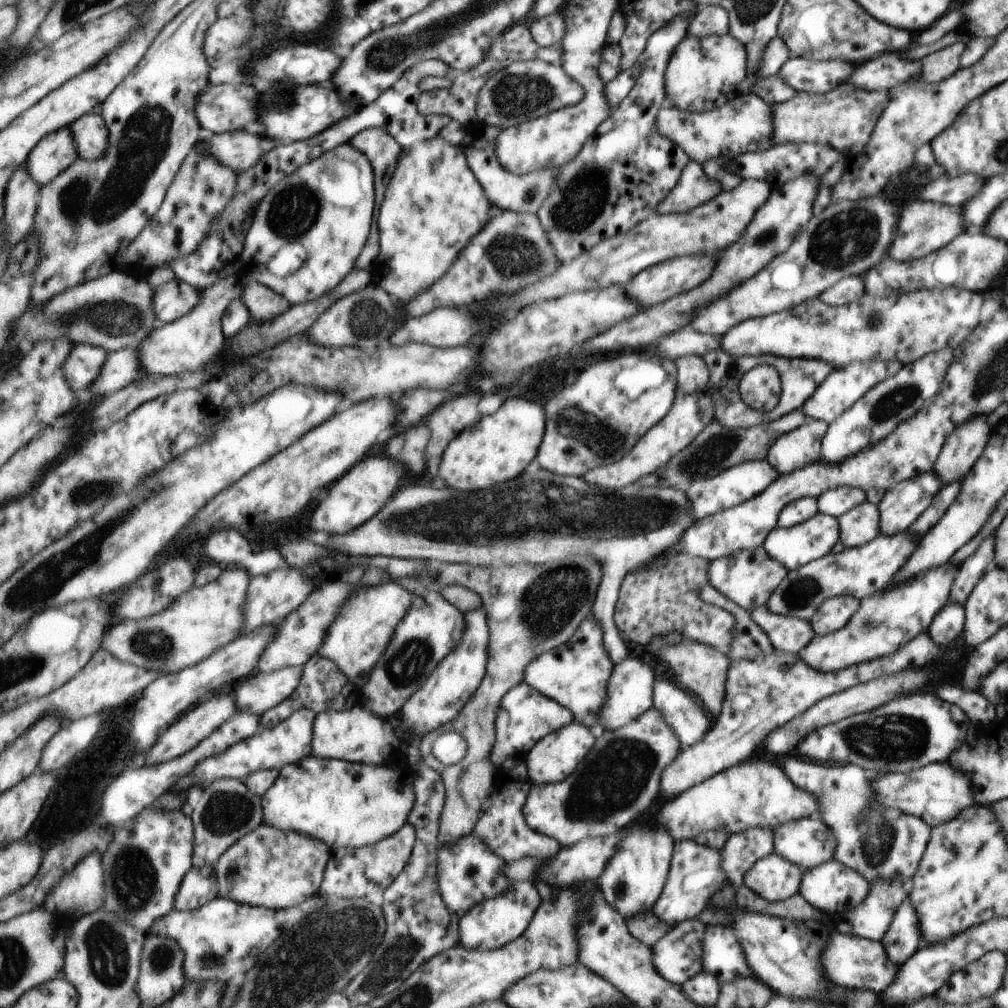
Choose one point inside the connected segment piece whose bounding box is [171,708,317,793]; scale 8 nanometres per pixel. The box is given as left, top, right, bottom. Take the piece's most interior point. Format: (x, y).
(287, 743)

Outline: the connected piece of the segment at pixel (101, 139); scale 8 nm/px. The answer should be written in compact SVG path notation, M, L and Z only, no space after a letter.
M87 114L75 124L83 160L101 160L109 148L109 128L99 114Z

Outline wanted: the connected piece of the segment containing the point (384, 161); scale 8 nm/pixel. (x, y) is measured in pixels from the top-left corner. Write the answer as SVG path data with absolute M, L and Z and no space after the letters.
M382 128L364 130L357 133L349 142L357 150L366 154L374 166L376 182L376 210L379 212L387 187L395 174L399 158L404 153L401 145L387 130Z

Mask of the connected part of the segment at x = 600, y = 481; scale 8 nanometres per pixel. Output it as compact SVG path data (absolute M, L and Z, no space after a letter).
M678 390L669 412L657 425L647 430L645 434L635 441L625 456L617 462L589 469L583 478L592 485L599 488L618 489L629 485L642 478L653 477L675 453L679 453L685 448L714 418L714 402L709 393L685 394Z

